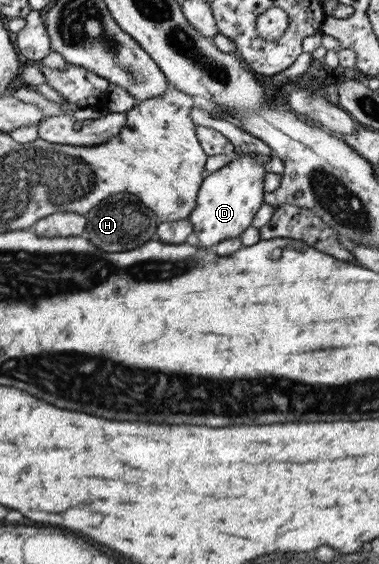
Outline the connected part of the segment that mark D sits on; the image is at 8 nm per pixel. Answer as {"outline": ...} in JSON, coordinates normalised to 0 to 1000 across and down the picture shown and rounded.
{"outline":[[[654,270],[617,273],[609,285],[533,317],[515,367],[493,385],[507,395],[507,411],[520,420],[522,436],[557,441],[578,426],[631,420],[662,399],[668,381],[691,362],[699,309],[699,291],[678,282],[678,273]]]}

